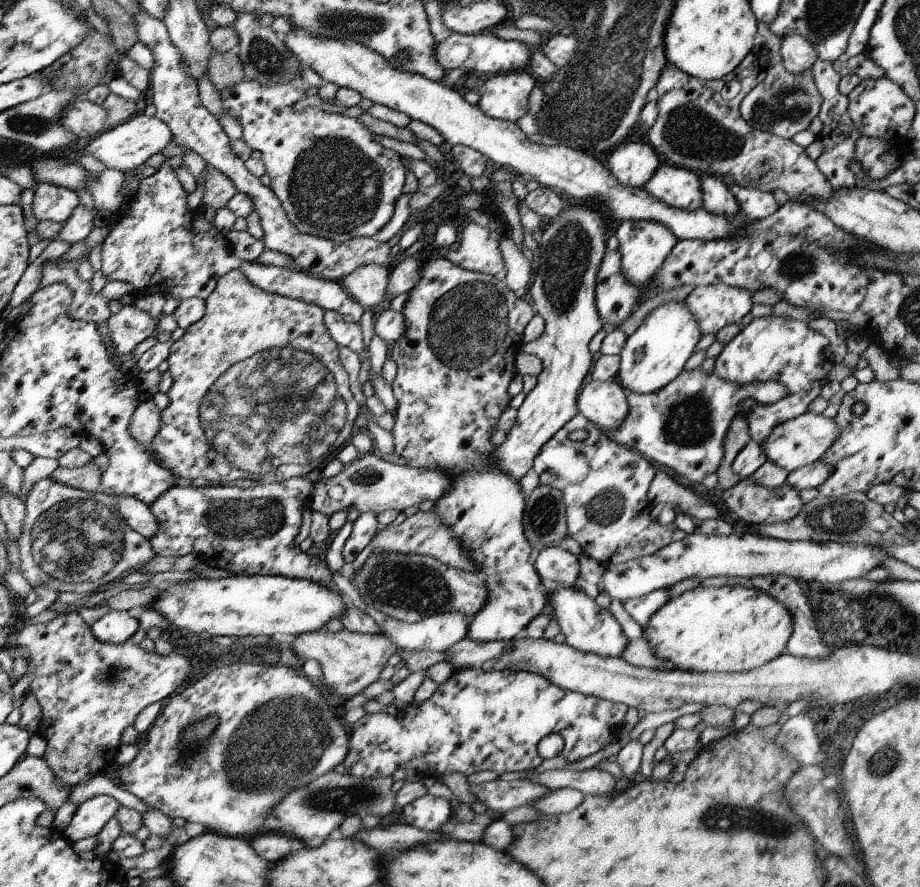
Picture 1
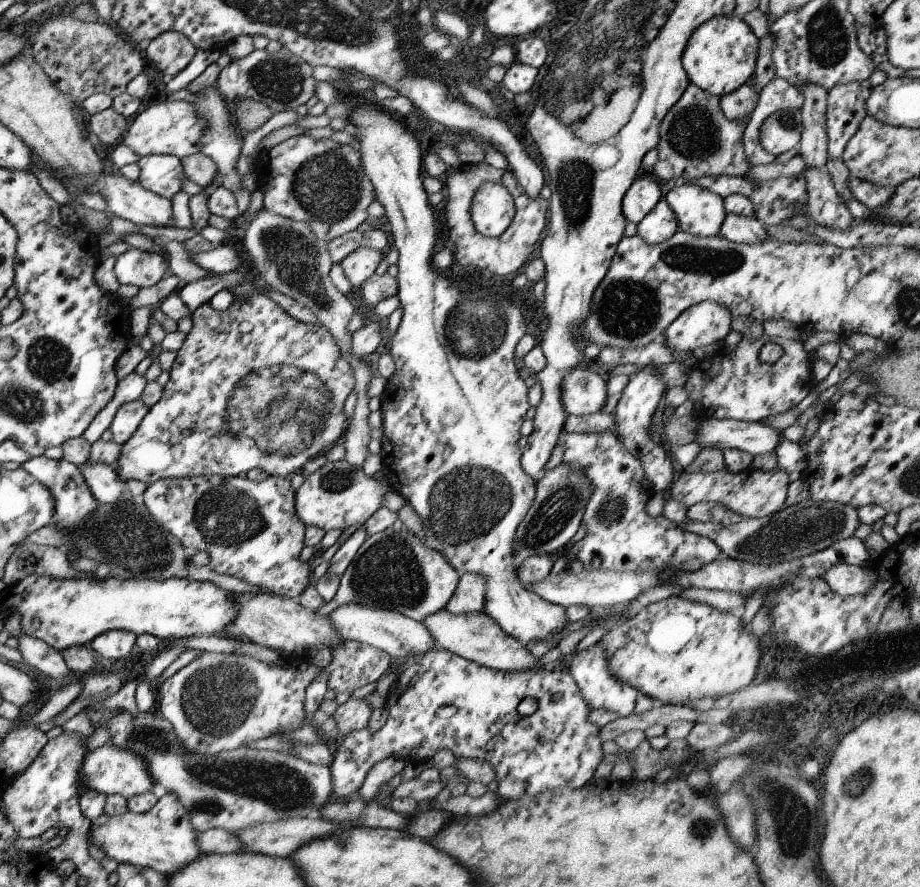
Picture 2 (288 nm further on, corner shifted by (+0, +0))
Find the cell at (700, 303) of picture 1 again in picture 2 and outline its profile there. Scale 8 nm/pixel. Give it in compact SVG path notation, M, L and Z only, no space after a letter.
M701 302L677 316L677 320L663 332L665 348L671 352L691 352L707 344L721 344L731 332L731 314L717 302Z

